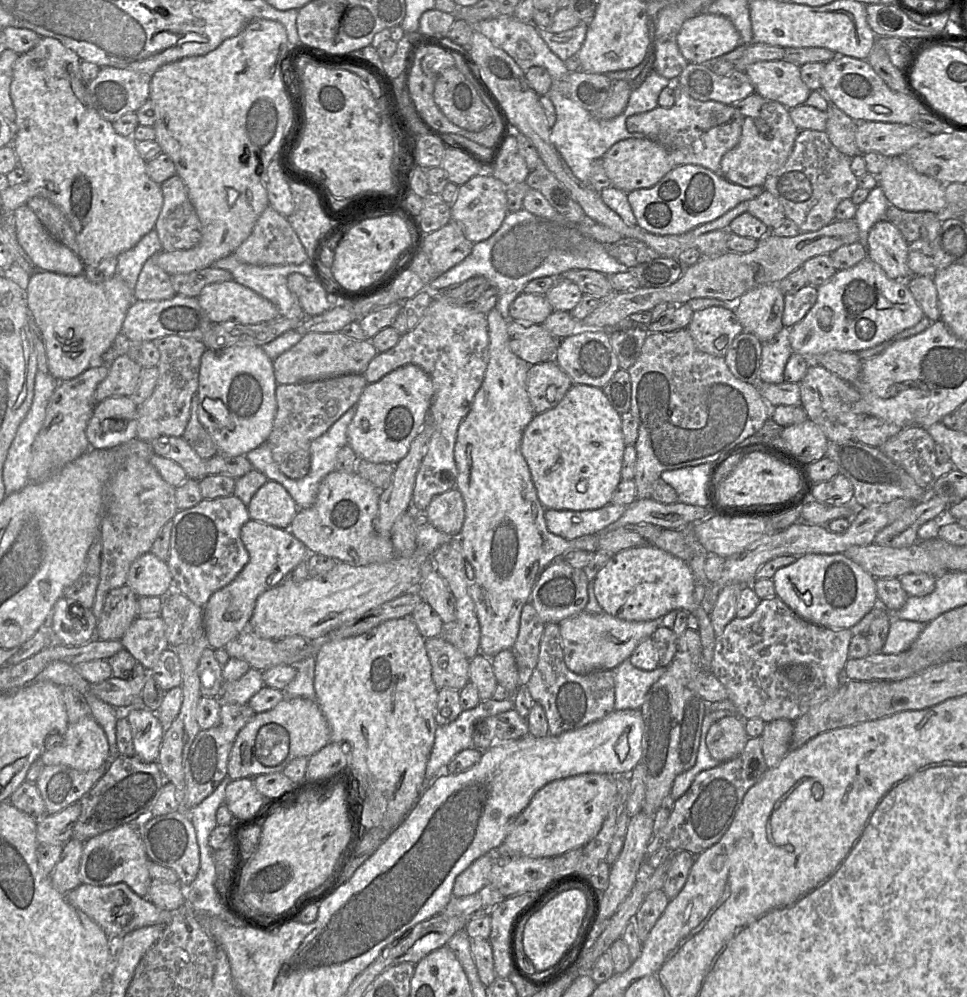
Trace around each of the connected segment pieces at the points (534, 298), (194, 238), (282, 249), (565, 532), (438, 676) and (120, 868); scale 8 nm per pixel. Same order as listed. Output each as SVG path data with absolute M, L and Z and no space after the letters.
M522 292L511 303L509 317L518 322L542 324L553 311L545 295Z
M174 175L161 184L163 206L155 223L162 250L188 250L201 240L201 223L182 179Z
M270 205L259 216L249 237L231 255L240 262L256 266L300 265L309 259L287 217L278 213Z
M609 503L593 510L545 509L544 517L548 530L567 540L583 535L596 534L616 522L627 506Z
M442 636L426 638L425 647L437 689L461 691L469 682L470 660Z
M127 823L88 839L84 843L79 877L82 884L109 886L126 884L138 896L147 897L152 878L141 835L141 823Z

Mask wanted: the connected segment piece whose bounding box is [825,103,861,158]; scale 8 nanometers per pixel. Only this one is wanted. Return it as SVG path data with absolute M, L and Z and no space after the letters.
M829 103L826 112L828 117L825 132L831 143L851 158L861 154L855 141L856 121L832 103Z

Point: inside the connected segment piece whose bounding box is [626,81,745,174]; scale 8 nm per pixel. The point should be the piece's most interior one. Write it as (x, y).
(697, 132)

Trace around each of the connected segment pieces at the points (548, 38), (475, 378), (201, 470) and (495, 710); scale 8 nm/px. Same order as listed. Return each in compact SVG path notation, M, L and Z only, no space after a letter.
M580 22L576 27L560 33L552 33L544 28L535 26L535 29L550 50L562 61L566 61L580 50L587 32L588 24Z
M445 293L433 294L431 303L414 329L404 333L398 343L391 349L377 353L362 374L368 384L371 384L399 367L412 364L426 372L433 382L434 394L429 409L429 416L432 420L432 434L416 474L411 503L412 509L423 513L434 496L456 487L457 468L454 460L454 446L457 430L471 408L474 396L483 382L489 361L487 314L474 311L468 305L451 304Z
M160 436L150 442L154 454L173 460L180 465L186 472L188 478L201 480L208 476L206 460L202 459L182 437Z
M511 698L506 701L494 699L480 701L475 708L463 710L453 722L437 726L425 770L425 779L435 780L458 753L473 748L473 733L479 721L512 709L514 700Z

